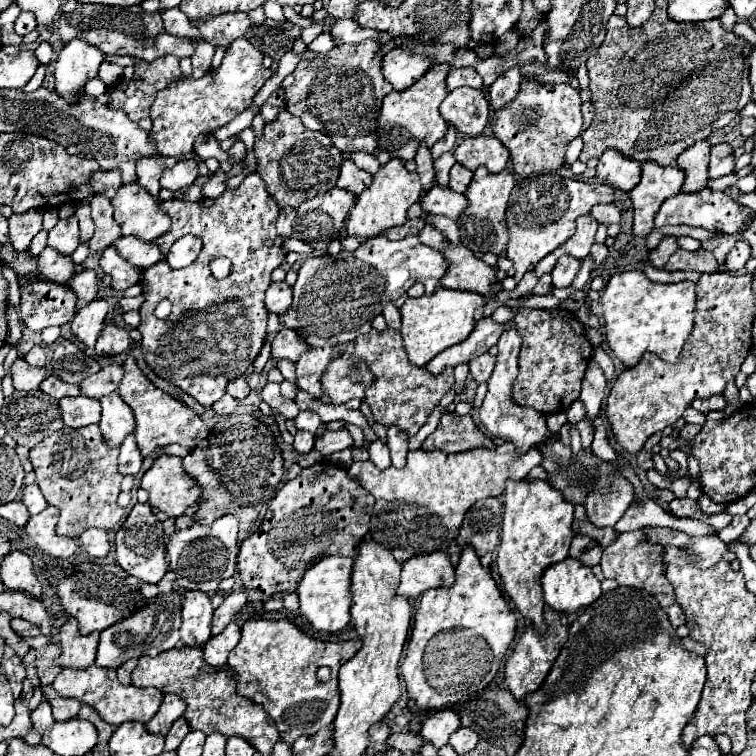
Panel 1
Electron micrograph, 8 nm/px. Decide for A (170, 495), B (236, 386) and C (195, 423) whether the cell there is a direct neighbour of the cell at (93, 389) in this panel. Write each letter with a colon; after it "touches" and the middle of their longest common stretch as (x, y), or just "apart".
A: apart
B: apart
C: touches (121, 377)

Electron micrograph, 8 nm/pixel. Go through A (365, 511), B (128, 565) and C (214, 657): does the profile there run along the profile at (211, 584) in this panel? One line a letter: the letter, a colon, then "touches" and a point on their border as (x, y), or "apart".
A: touches (236, 556)
B: touches (166, 553)
C: apart

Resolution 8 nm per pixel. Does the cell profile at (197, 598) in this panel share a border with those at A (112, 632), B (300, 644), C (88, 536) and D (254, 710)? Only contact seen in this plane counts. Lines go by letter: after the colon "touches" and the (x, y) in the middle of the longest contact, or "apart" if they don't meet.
A: touches (181, 617)
B: apart
C: apart
D: touches (194, 646)

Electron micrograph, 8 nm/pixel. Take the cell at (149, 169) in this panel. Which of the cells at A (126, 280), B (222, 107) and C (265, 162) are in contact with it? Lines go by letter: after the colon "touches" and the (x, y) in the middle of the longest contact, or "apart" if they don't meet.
A: apart
B: touches (168, 155)
C: apart

